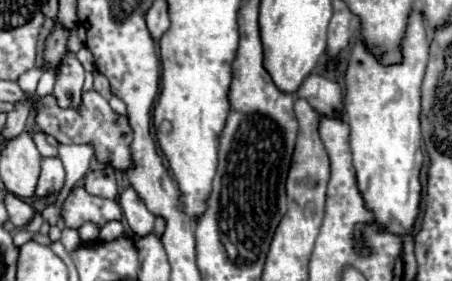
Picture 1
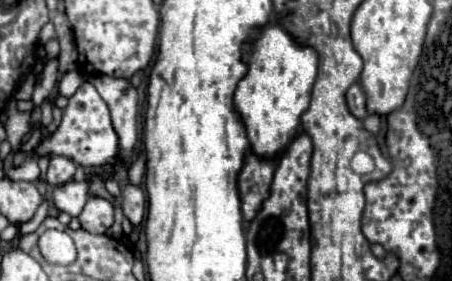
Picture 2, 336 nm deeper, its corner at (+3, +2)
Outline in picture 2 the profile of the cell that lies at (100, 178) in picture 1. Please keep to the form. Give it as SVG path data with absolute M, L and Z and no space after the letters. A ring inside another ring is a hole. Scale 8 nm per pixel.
M69 181L65 185L55 187L53 191L53 203L59 211L69 213L71 217L79 217L79 213L83 211L85 203L89 199L89 185L87 181Z

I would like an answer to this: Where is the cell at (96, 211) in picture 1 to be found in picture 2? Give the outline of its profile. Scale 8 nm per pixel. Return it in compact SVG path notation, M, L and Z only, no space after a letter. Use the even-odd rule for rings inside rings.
M93 197L87 201L83 213L79 215L81 227L89 233L105 233L113 225L113 205L105 199Z

